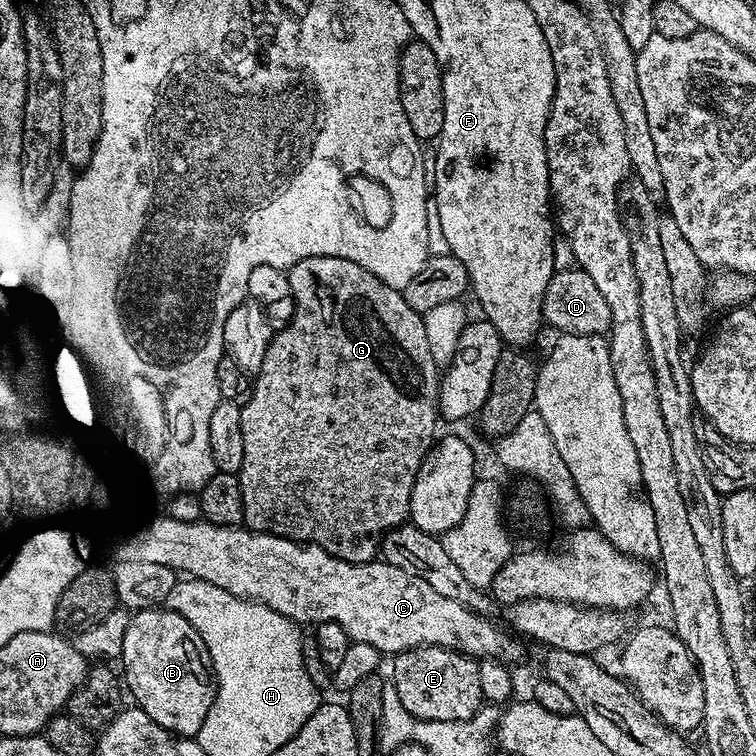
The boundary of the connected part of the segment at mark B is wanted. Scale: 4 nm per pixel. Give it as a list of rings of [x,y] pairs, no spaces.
[[[167,606],[139,609],[124,631],[118,660],[124,663],[122,680],[126,688],[128,683],[136,699],[133,701],[143,712],[150,714],[158,726],[181,738],[199,735],[216,698],[217,685],[206,646],[198,630],[194,630],[182,614],[171,612]]]

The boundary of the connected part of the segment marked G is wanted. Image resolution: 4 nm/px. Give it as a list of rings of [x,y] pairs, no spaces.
[[[311,256],[302,258],[294,267],[287,269],[292,293],[296,296],[296,309],[284,328],[275,333],[266,352],[266,358],[259,372],[255,373],[254,383],[247,400],[243,401],[242,448],[244,457],[239,470],[244,506],[244,524],[253,532],[265,532],[296,540],[299,544],[313,544],[334,558],[342,558],[351,564],[371,564],[377,559],[384,543],[384,533],[400,527],[409,519],[410,490],[418,478],[418,470],[427,458],[428,451],[437,439],[436,420],[440,415],[441,369],[430,354],[430,338],[426,338],[426,326],[421,313],[415,312],[406,302],[403,291],[386,286],[382,278],[374,278],[370,270],[350,262],[346,258],[333,256]]]

